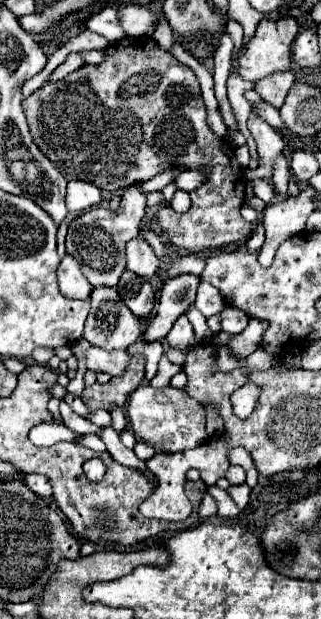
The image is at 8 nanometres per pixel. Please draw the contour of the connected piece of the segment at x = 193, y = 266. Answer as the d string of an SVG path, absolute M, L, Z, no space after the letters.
M187 255L187 257L179 257L175 261L175 265L169 269L169 275L171 277L177 277L177 275L183 275L183 273L191 273L191 275L201 275L205 267L205 261L195 257L195 255Z

